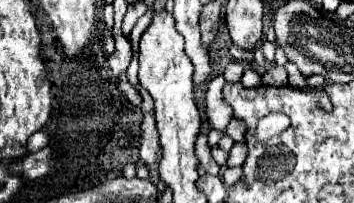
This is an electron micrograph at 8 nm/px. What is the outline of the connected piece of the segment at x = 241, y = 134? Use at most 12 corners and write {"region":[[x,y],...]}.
{"region":[[234,119],[226,133],[234,141],[244,141],[246,123],[242,119]]}

